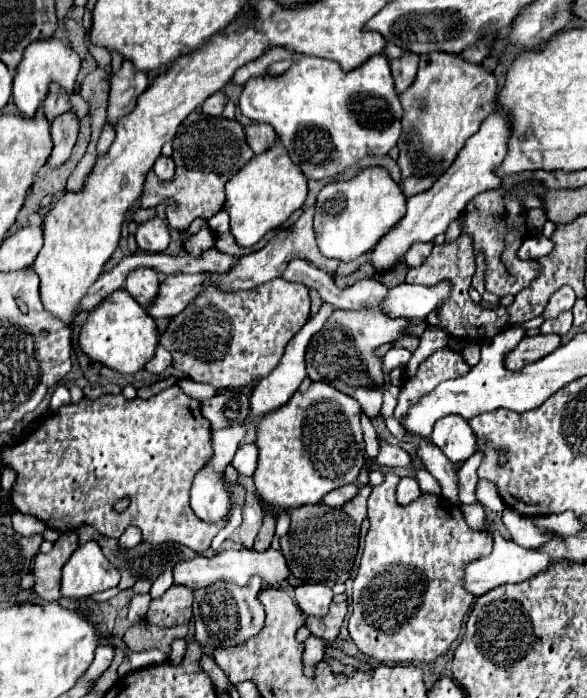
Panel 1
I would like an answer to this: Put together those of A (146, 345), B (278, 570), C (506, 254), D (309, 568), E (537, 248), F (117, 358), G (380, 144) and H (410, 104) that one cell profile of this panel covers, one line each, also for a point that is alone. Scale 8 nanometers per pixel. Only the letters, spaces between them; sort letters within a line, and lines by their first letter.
A F
B
C
D
E
G
H

